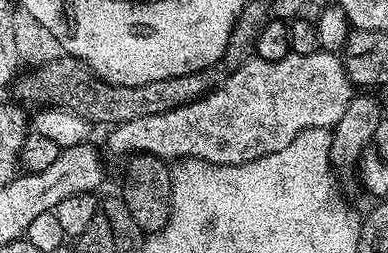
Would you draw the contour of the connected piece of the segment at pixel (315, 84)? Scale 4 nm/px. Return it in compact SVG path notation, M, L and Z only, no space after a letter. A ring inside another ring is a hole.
M321 48L311 54L291 52L275 62L251 56L199 98L166 112L117 123L106 138L106 146L112 153L125 156L146 154L163 160L200 158L221 166L235 166L286 148L304 130L334 128L342 122L344 112L355 97L356 87L344 72L337 53Z

